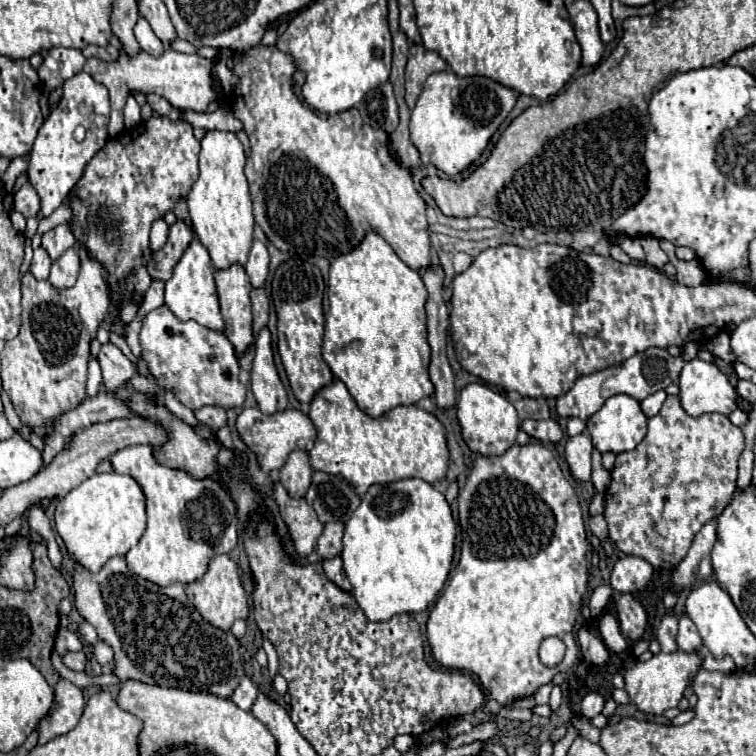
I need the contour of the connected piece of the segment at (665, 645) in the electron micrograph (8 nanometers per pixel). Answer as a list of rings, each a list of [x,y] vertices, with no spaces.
[[[665,613],[657,631],[657,641],[661,643],[663,653],[675,653],[679,649],[675,643],[675,635],[677,635],[677,619],[673,613]]]

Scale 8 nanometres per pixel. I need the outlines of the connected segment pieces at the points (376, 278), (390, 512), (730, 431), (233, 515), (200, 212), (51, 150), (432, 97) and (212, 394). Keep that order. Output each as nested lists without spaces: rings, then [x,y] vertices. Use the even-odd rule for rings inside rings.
[[[369,231],[355,249],[339,255],[331,263],[327,295],[329,313],[325,319],[323,359],[331,367],[333,375],[337,375],[347,385],[361,411],[371,417],[379,417],[397,405],[415,405],[419,399],[433,395],[433,383],[427,371],[427,289],[421,281],[421,275],[397,257],[383,237]]]
[[[401,479],[387,485],[371,485],[361,499],[361,505],[345,523],[345,531],[352,561],[357,567],[354,592],[351,593],[371,621],[387,621],[397,613],[425,611],[443,589],[451,573],[457,525],[445,495],[423,479]]]
[[[667,395],[661,411],[649,419],[647,423],[647,435],[645,439],[633,449],[633,451],[627,451],[627,453],[619,453],[617,459],[615,459],[615,465],[611,469],[611,483],[605,491],[605,511],[603,511],[603,517],[607,521],[607,527],[609,527],[609,539],[617,545],[619,551],[623,553],[629,553],[629,555],[637,555],[637,557],[643,557],[645,561],[649,561],[655,569],[673,569],[689,551],[691,547],[691,541],[693,537],[701,531],[701,527],[705,523],[709,523],[711,519],[715,519],[721,509],[725,509],[725,505],[729,503],[729,497],[733,495],[735,487],[737,487],[737,459],[741,455],[745,447],[745,439],[743,439],[743,431],[739,427],[735,427],[725,415],[719,415],[719,413],[705,413],[701,417],[689,417],[683,409],[681,409],[681,403],[679,403],[679,397],[677,395]]]
[[[153,445],[125,447],[109,457],[115,473],[133,477],[145,495],[147,531],[139,543],[125,555],[131,573],[155,583],[193,583],[211,557],[219,553],[231,553],[237,547],[237,507],[221,481],[205,477],[195,479],[183,469],[169,469],[155,461]]]
[[[207,131],[199,151],[199,179],[187,195],[187,207],[197,239],[207,247],[215,269],[227,269],[233,263],[247,263],[253,243],[253,207],[245,179],[245,151],[235,133]]]
[[[77,73],[63,83],[63,97],[59,105],[49,113],[43,121],[37,139],[29,157],[29,183],[37,189],[41,199],[41,215],[49,217],[67,197],[69,189],[79,181],[87,161],[105,145],[107,141],[107,123],[109,123],[109,93],[107,87],[93,81],[87,73]],[[77,125],[87,129],[87,137],[83,143],[73,139],[73,131]]]
[[[453,71],[433,73],[425,81],[423,93],[411,111],[411,143],[421,153],[423,163],[435,165],[449,177],[459,175],[481,157],[489,139],[507,119],[515,101],[517,97],[513,89],[499,85],[489,77],[459,77]]]
[[[161,305],[151,311],[141,327],[143,359],[161,391],[171,391],[185,407],[197,411],[205,405],[215,407],[241,407],[245,401],[245,385],[239,381],[237,355],[229,339],[211,331],[197,321],[179,321]]]

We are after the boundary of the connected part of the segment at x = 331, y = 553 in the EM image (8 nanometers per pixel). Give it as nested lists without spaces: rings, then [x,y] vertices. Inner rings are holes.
[[[333,521],[333,523],[325,523],[323,533],[317,541],[317,553],[323,559],[331,559],[341,555],[343,547],[341,547],[341,537],[343,537],[343,523],[341,521]]]

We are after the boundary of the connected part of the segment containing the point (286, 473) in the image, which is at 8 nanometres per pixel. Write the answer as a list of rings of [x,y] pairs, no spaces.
[[[295,449],[287,463],[279,471],[279,481],[287,489],[289,497],[305,497],[309,485],[311,485],[313,467],[309,465],[309,457],[305,451]]]

